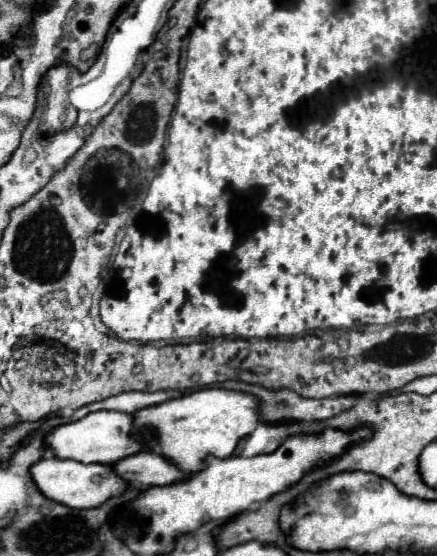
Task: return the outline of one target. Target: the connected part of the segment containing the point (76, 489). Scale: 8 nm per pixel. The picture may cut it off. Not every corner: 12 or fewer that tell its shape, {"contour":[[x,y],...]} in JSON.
{"contour":[[45,457],[41,493],[73,509],[99,507],[127,483],[113,465]]}

